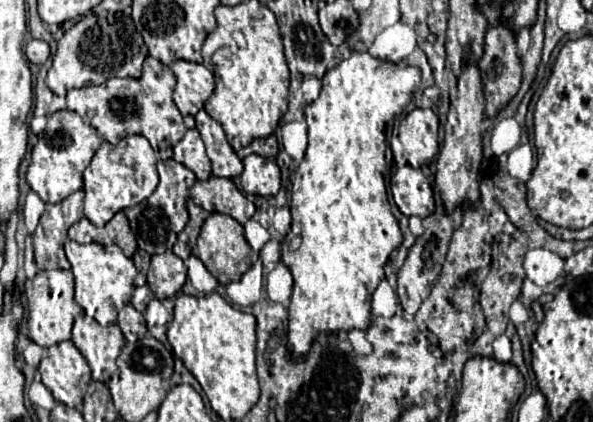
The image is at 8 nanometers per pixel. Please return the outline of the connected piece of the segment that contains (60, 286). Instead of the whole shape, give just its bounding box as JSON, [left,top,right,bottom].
[24,269,81,347]

